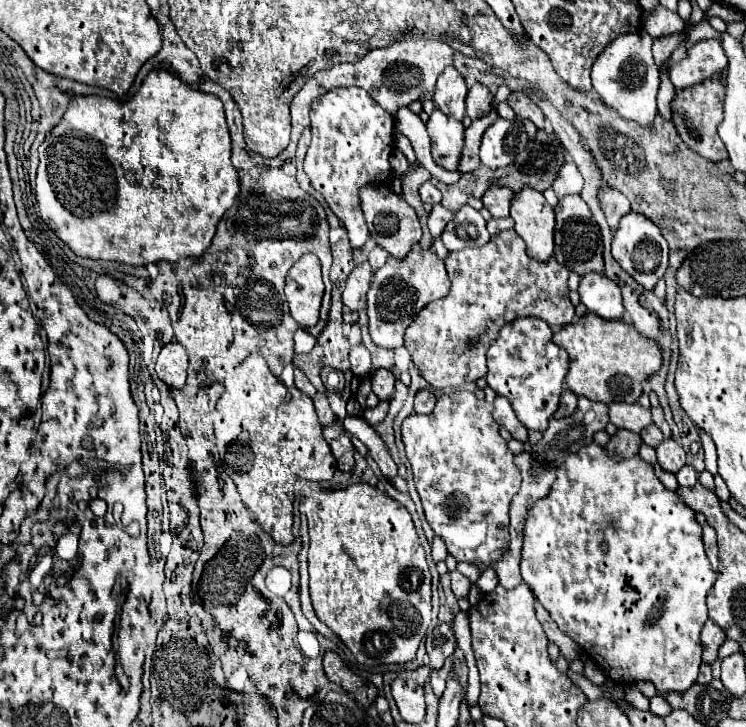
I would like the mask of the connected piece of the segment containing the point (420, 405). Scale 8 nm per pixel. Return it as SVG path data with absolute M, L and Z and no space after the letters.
M429 389L419 391L415 395L415 413L431 413L435 407L435 401L437 401L437 397L433 395L433 391L429 391Z

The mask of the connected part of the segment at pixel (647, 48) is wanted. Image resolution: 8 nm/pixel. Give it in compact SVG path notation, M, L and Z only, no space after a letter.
M645 31L621 35L611 41L611 45L607 45L607 49L599 55L591 71L593 89L599 93L601 101L609 109L615 109L623 119L631 119L645 127L651 125L657 115L655 97L659 91L659 69L653 63L651 45L653 37Z

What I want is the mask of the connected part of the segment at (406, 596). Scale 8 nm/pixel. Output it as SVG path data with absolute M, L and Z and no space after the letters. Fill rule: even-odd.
M357 483L335 491L315 491L313 495L307 495L301 505L301 515L305 515L309 523L309 591L317 617L341 637L361 665L375 667L413 661L431 623L431 575L407 509L399 505L399 501L379 493L377 487ZM407 569L421 573L421 583L415 591L403 589Z

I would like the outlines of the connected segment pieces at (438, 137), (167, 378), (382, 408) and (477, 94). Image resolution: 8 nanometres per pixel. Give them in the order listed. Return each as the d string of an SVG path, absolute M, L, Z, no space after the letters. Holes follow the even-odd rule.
M435 109L427 121L427 131L431 137L433 161L447 171L457 171L463 151L463 123Z
M178 342L165 344L156 362L156 373L158 377L171 389L181 389L186 382L186 369L188 367L188 355L185 348ZM173 351L185 351L185 363L180 361L171 362Z
M379 401L377 407L373 407L373 409L365 409L363 417L367 419L369 425L379 425L379 423L387 417L387 411L389 411L389 401Z
M475 85L467 93L467 115L471 119L485 117L493 107L493 97L485 85Z

